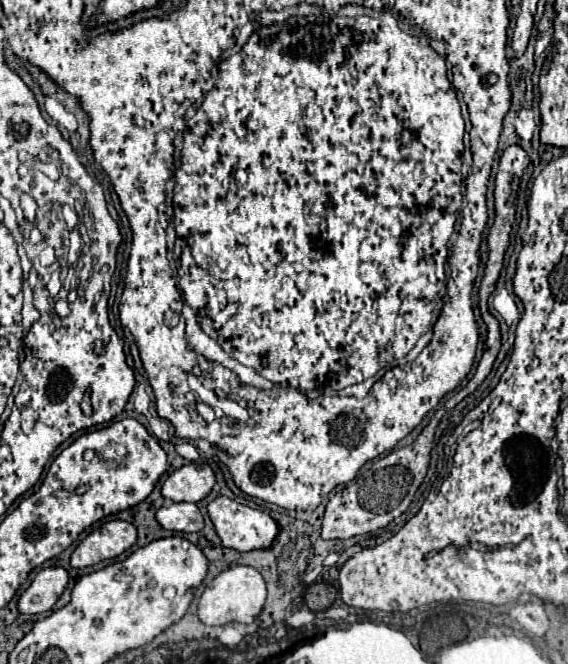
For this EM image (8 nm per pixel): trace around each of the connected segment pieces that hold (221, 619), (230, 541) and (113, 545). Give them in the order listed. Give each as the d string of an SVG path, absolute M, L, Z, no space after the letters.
M236 565L226 569L224 573L220 573L202 593L200 601L198 601L198 617L204 625L226 625L226 623L252 623L266 601L266 583L262 579L262 575L252 569L252 567L244 567L244 565Z
M216 497L208 505L208 513L210 513L210 519L212 519L214 527L216 527L218 537L222 539L222 545L230 547L230 549L236 549L236 551L266 549L266 547L272 545L272 541L278 535L278 525L268 513L252 509L252 507L246 507L246 505L240 505L236 501L228 499L228 497Z
M108 521L86 535L72 553L72 567L90 567L114 559L130 549L138 539L136 527L126 521Z

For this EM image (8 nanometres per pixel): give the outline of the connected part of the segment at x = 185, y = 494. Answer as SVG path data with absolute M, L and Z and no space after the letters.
M190 463L168 475L168 479L162 485L162 495L178 503L180 501L198 503L212 491L214 485L216 477L210 465Z

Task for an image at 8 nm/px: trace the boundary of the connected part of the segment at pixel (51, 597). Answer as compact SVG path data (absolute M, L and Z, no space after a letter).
M48 567L36 573L30 587L22 593L18 601L20 613L46 613L50 611L58 597L64 593L68 585L68 571L64 567Z

